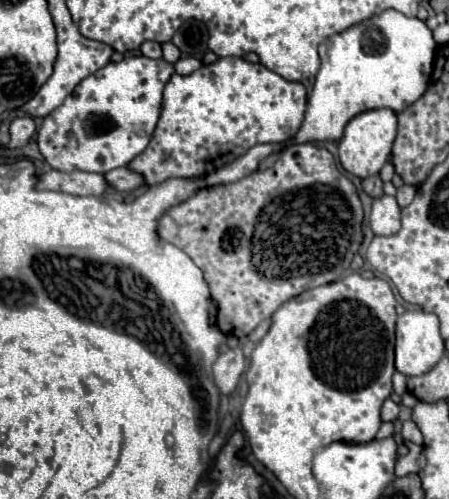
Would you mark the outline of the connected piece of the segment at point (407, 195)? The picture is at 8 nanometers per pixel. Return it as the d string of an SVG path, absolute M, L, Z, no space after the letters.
M401 186L399 190L397 190L397 204L401 206L401 208L405 208L405 206L409 206L411 202L413 202L413 198L415 198L415 186Z

